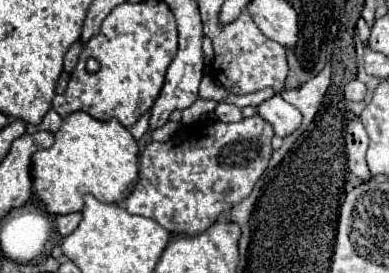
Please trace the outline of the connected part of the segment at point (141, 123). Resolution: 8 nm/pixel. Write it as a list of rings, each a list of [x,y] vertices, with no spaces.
[[[146,111],[132,127],[130,127],[130,133],[134,139],[140,139],[146,131],[148,131],[148,119],[150,119],[150,111]]]

